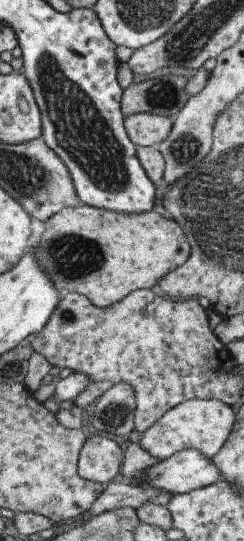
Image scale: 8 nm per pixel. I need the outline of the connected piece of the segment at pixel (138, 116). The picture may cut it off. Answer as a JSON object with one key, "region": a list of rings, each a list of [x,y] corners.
{"region":[[[134,113],[123,117],[124,131],[130,142],[136,146],[157,147],[171,129],[172,120],[152,113]]]}

